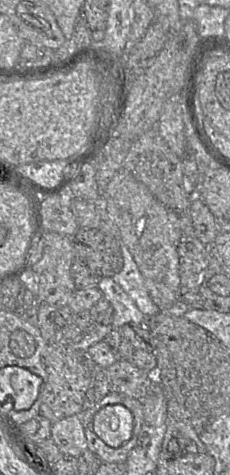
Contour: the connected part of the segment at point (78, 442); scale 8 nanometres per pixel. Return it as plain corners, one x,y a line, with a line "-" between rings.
73,415
52,423
51,436
61,454
79,457
87,447
80,415

